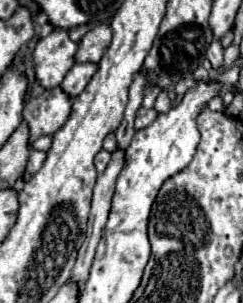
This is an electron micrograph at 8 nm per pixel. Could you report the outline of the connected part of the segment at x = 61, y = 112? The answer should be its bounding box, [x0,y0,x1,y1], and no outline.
[23,86,73,142]

